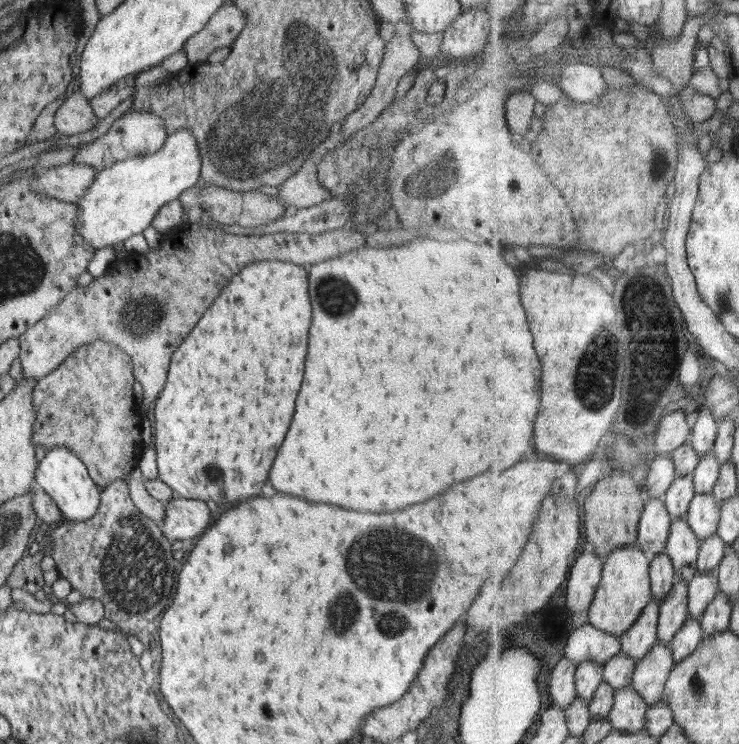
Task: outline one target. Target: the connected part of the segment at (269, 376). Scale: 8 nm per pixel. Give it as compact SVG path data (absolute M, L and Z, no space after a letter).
M280 261L255 262L242 267L234 275L232 282L204 312L194 330L176 348L166 386L154 406L158 479L171 487L176 496L198 501L220 496L220 488L212 486L208 478L208 468L214 464L222 432L240 436L240 442L250 456L244 470L240 468L242 482L250 482L250 486L240 486L240 492L234 494L234 500L252 494L257 496L262 490L268 480L276 450L282 444L294 414L294 400L304 374L310 320L312 306L308 294L308 272L303 266Z

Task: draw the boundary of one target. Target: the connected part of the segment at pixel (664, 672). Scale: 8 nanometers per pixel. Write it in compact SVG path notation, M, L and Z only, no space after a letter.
M660 640L650 654L639 660L633 686L654 707L667 698L668 681L676 667L674 651L668 647L668 642Z

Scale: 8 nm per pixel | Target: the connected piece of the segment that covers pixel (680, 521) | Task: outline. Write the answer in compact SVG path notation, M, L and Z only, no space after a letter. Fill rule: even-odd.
M675 517L667 553L672 555L681 580L692 582L700 574L699 560L703 538L685 517Z

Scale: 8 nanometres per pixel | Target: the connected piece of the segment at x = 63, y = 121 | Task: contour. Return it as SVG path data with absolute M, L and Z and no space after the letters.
M76 90L58 107L54 124L57 132L64 136L78 135L92 130L98 124L98 117L94 115L90 101Z

